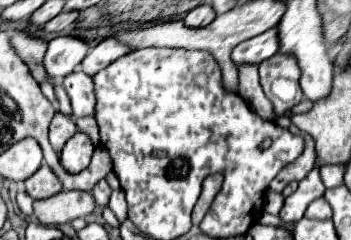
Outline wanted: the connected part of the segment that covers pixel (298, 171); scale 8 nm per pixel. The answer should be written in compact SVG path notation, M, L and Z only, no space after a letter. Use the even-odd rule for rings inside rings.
M290 126L290 132L296 134L296 136L302 136L304 138L304 152L302 152L302 158L284 166L284 170L280 170L280 174L270 182L270 190L272 192L282 192L284 186L292 180L300 182L302 178L308 176L308 172L314 168L314 160L316 160L316 154L314 154L314 140L310 134L298 130L296 126ZM310 148L310 150L308 150Z

